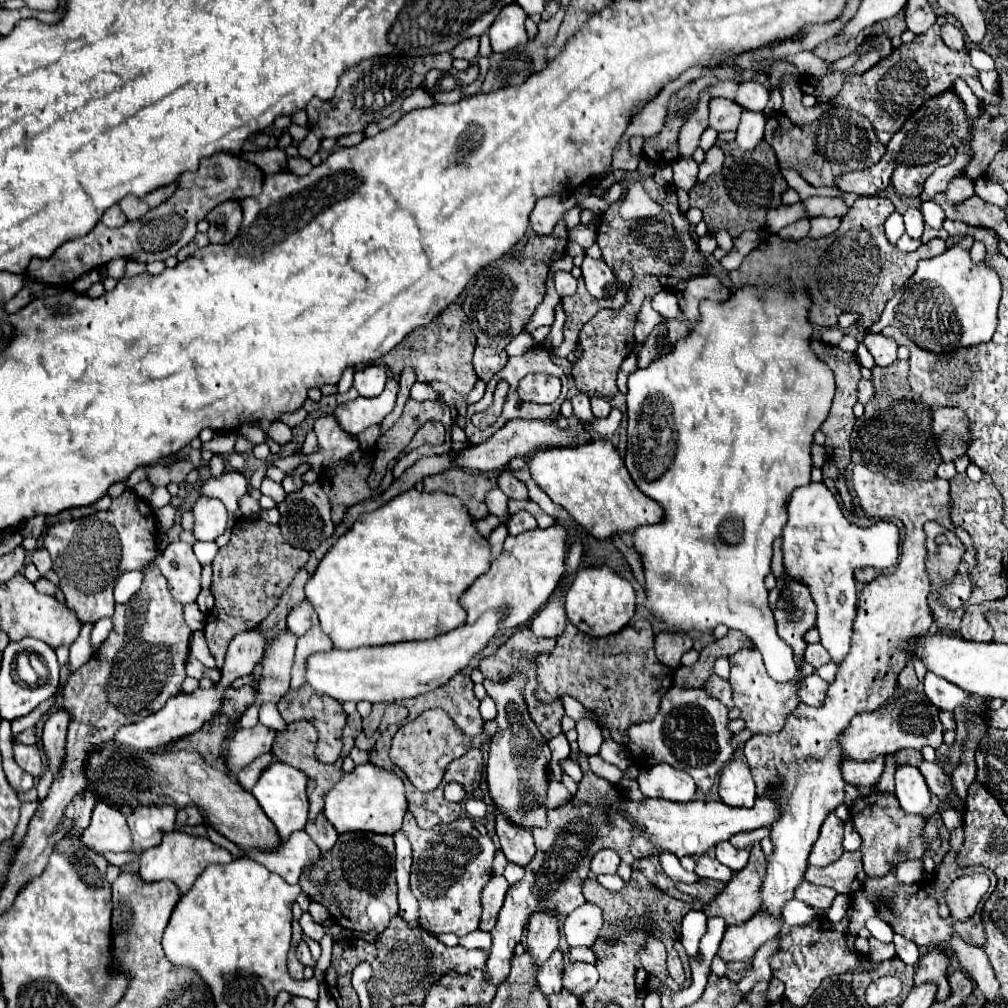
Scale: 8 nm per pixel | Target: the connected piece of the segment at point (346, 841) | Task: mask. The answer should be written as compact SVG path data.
M342 833L332 851L322 855L318 867L326 871L324 881L300 881L310 899L322 903L340 927L358 933L382 933L390 919L398 915L398 887L394 869L394 841L378 833Z

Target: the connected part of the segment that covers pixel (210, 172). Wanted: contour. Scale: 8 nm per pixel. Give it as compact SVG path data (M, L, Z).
M214 153L212 157L200 161L198 171L182 173L176 179L178 183L176 193L168 201L146 213L144 219L126 223L116 229L98 223L86 237L70 239L64 245L60 245L52 253L52 257L32 259L28 265L28 275L48 285L72 285L92 267L104 265L112 259L126 259L138 263L166 261L194 239L196 223L204 219L210 213L210 209L230 199L240 201L246 197L258 197L262 191L262 179L264 179L262 171L256 165L244 161L242 157L232 153Z

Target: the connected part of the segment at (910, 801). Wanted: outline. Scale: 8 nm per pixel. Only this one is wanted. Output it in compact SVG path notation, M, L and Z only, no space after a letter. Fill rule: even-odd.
M900 765L896 767L896 797L906 813L924 815L930 805L932 793L916 767Z

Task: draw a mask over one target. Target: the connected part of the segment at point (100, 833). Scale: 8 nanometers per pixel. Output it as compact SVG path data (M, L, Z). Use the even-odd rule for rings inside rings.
M98 803L92 811L92 821L82 833L84 845L90 849L98 849L100 853L114 851L130 851L132 849L132 837L126 823L126 817L106 803Z

